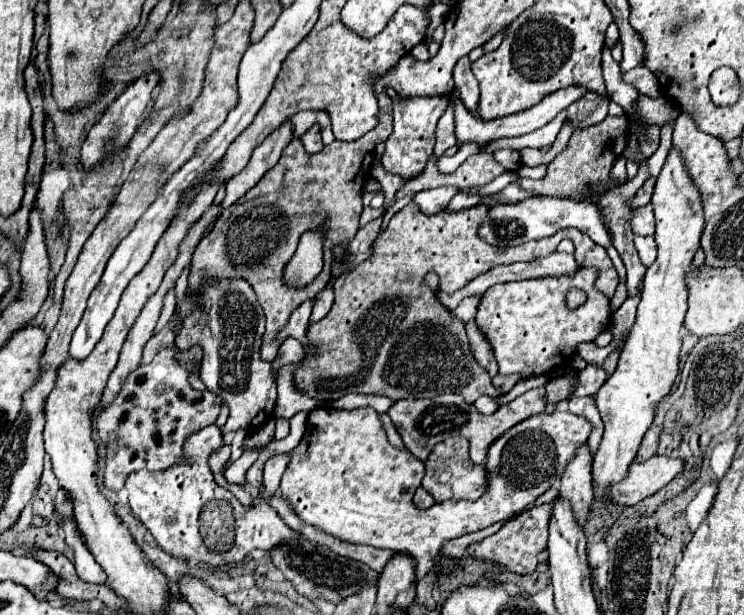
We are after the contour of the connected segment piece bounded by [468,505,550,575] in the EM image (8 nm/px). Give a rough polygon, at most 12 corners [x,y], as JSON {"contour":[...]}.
{"contour":[[550,505],[524,511],[468,553],[520,575],[546,549]]}

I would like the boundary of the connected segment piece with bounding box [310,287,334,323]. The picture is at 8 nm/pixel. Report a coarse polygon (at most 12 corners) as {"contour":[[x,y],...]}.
{"contour":[[326,287],[316,295],[310,323],[320,319],[330,311],[334,295]]}

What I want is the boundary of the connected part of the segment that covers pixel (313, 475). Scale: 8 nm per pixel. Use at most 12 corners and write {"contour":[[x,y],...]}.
{"contour":[[316,407],[280,491],[342,541],[412,551],[506,521],[588,419],[554,407],[488,449],[478,501],[412,505],[425,465],[372,407]]}

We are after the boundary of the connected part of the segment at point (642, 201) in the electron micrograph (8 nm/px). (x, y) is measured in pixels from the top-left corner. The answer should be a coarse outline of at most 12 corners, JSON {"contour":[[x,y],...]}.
{"contour":[[648,179],[632,197],[630,207],[650,203],[656,179]]}

